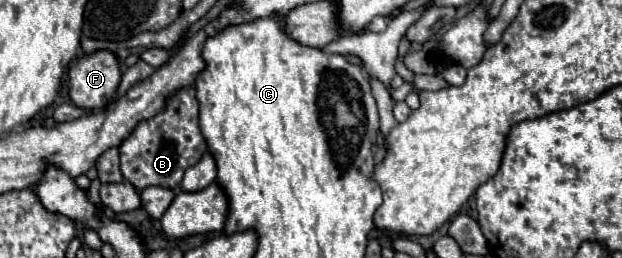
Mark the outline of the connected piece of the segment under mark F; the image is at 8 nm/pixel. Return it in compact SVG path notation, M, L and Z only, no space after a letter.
M110 50L84 54L70 70L70 98L76 106L96 110L114 98L120 84L118 58Z

